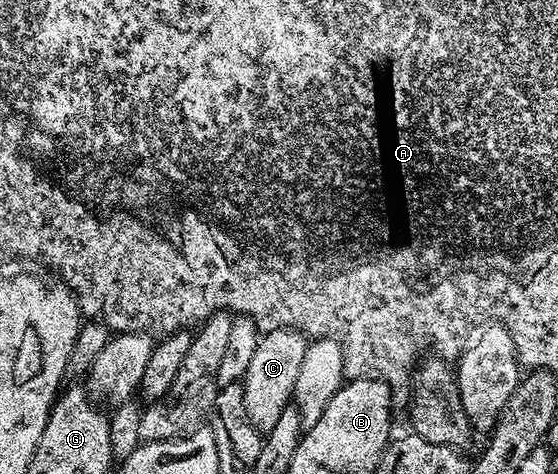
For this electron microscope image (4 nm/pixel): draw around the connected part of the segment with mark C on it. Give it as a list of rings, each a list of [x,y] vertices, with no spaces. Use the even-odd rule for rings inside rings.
[[[268,328],[259,337],[242,383],[246,414],[261,434],[274,430],[274,422],[278,422],[282,410],[293,399],[292,391],[298,382],[298,370],[302,370],[302,358],[308,345],[309,341],[299,328]]]

